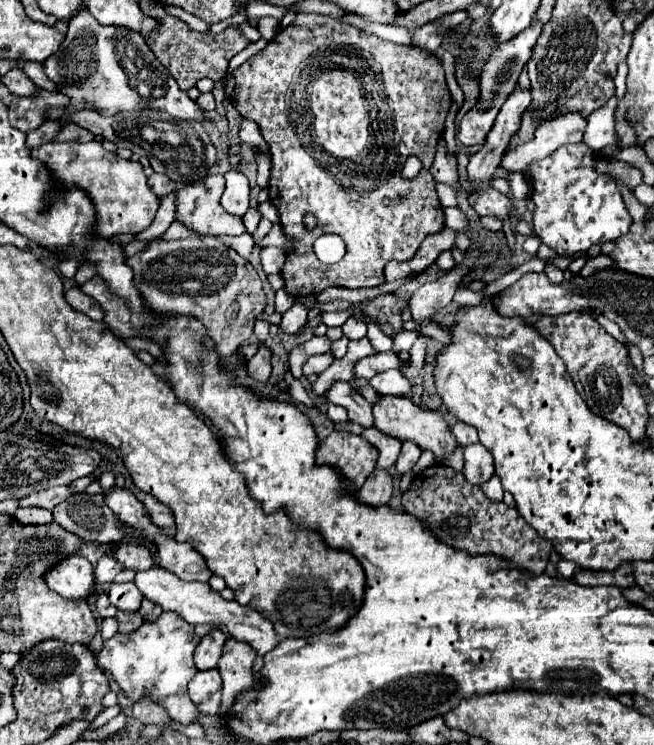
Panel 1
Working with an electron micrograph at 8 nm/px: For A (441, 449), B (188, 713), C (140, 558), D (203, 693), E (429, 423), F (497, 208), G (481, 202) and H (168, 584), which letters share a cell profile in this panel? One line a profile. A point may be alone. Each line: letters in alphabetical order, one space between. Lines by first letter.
A E
B
C
D
F G
H

